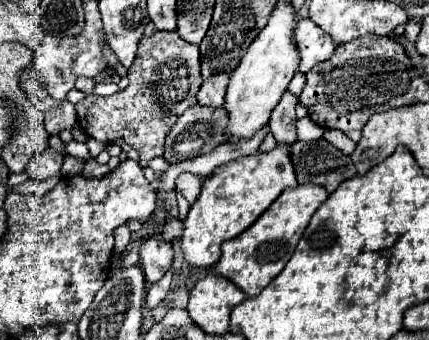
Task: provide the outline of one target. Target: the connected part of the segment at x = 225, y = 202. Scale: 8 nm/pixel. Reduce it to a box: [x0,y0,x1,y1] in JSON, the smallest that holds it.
[182,146,298,268]

